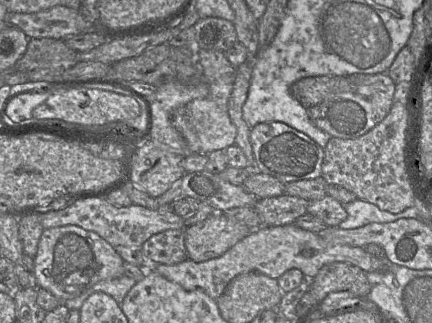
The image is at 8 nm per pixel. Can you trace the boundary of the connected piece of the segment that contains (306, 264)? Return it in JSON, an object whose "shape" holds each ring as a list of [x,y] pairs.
{"shape":[[[292,224],[268,226],[253,231],[228,249],[223,255],[208,261],[196,262],[189,258],[174,265],[151,265],[166,279],[181,285],[187,290],[203,290],[211,298],[218,299],[228,283],[236,276],[257,271],[271,278],[278,279],[287,270],[300,269],[306,278],[312,279],[326,264],[332,262],[348,262],[366,272],[385,271],[390,260],[377,257],[365,250],[345,244],[335,244],[321,238],[318,233],[305,230]]]}

